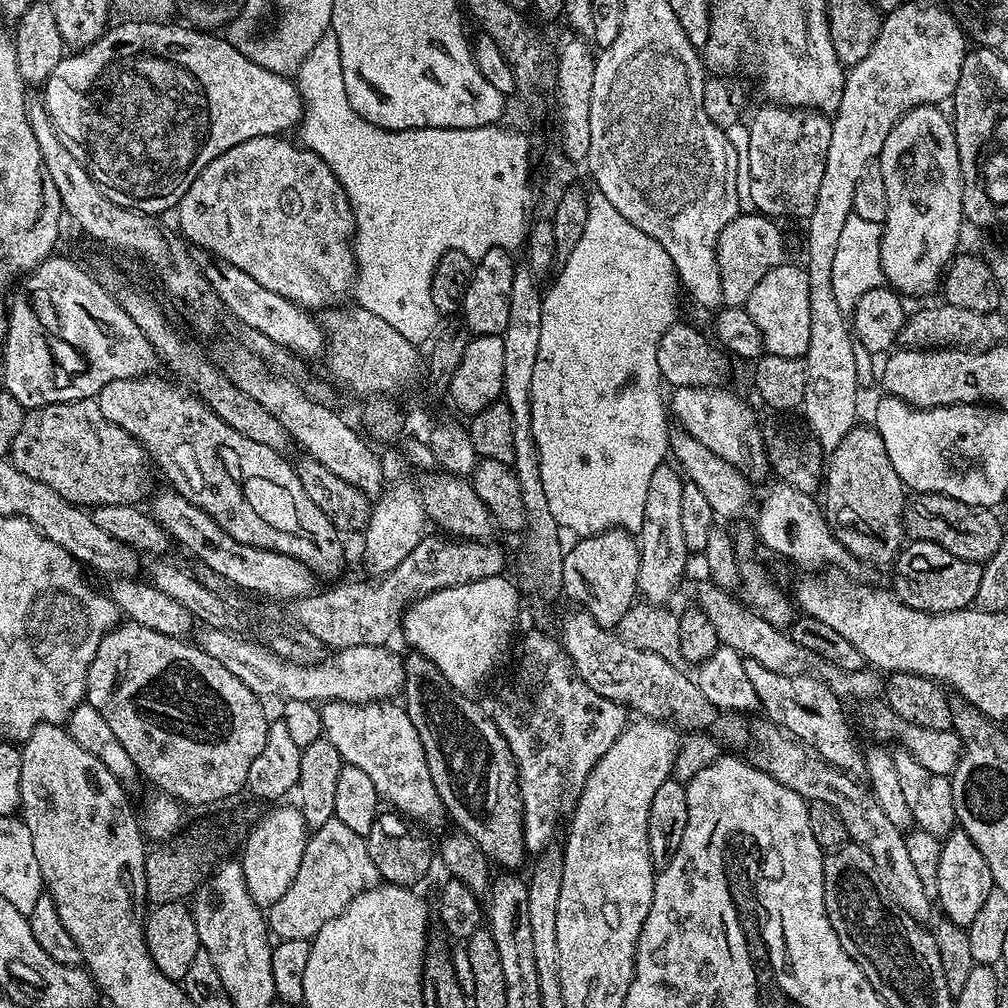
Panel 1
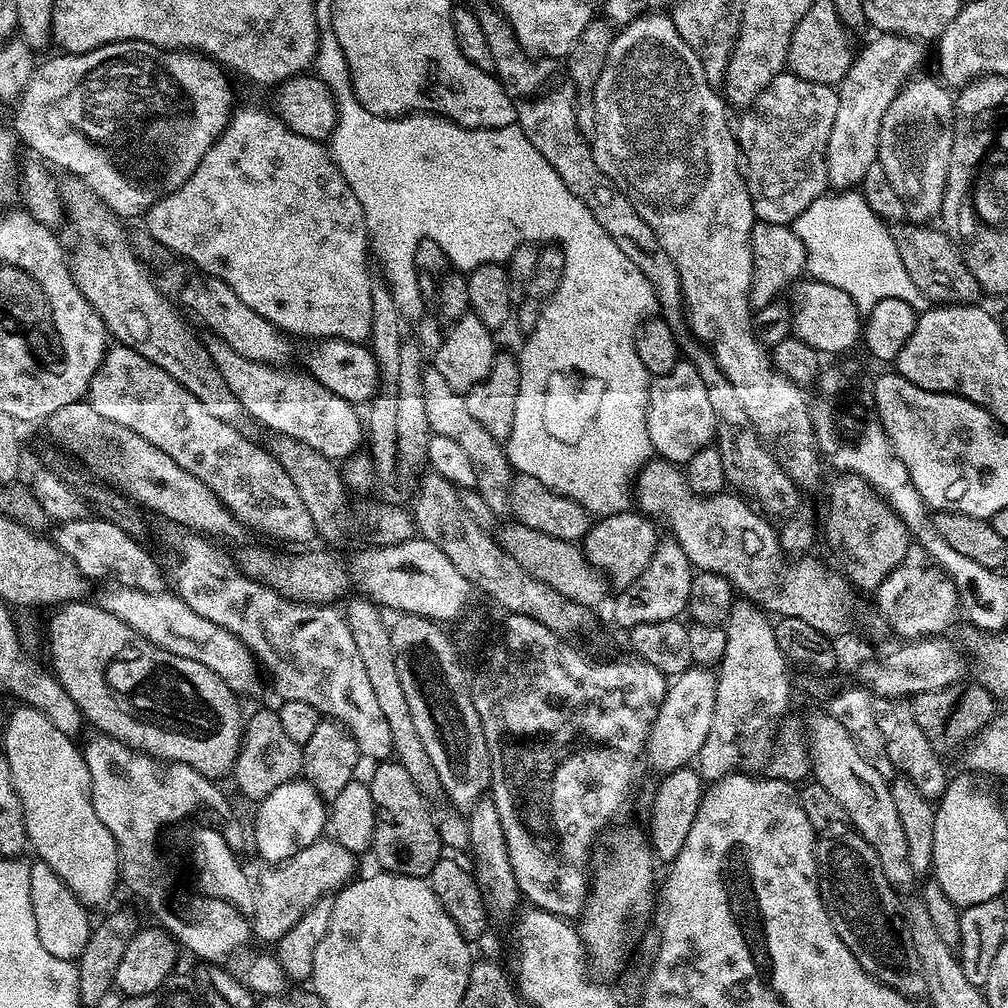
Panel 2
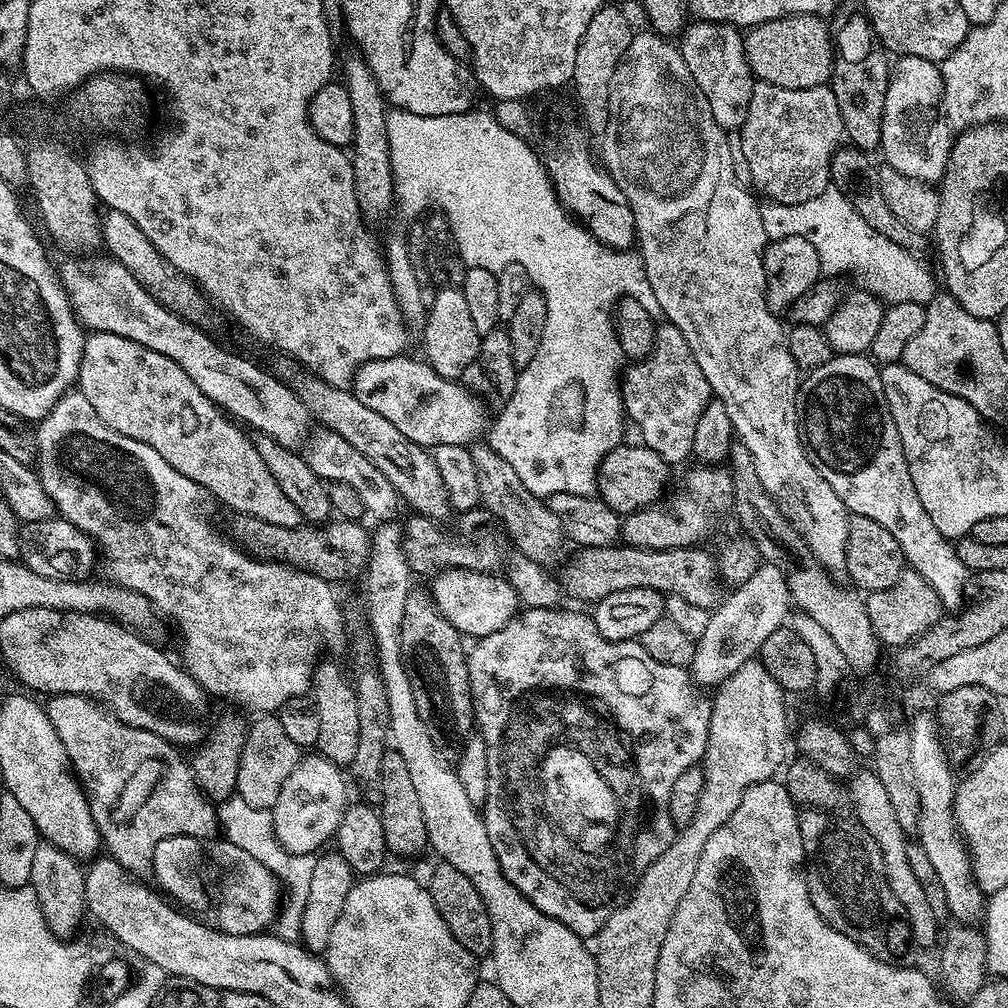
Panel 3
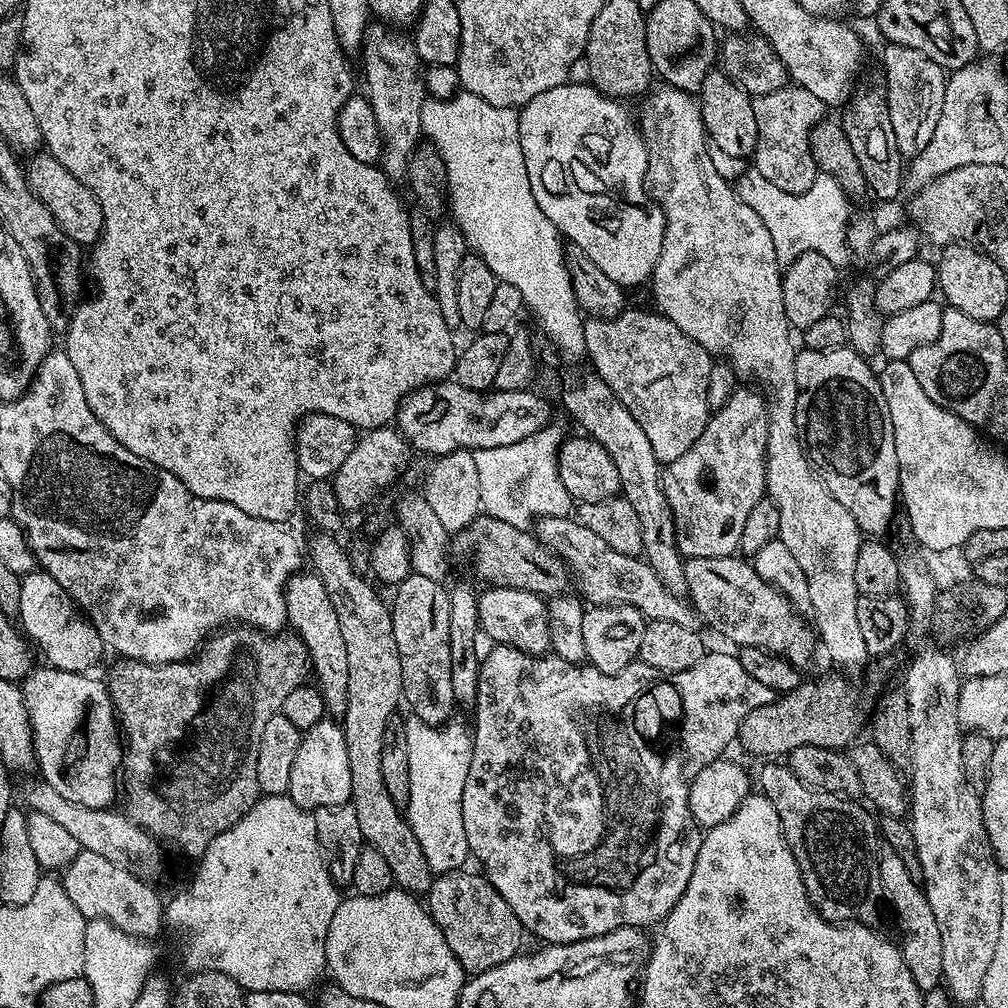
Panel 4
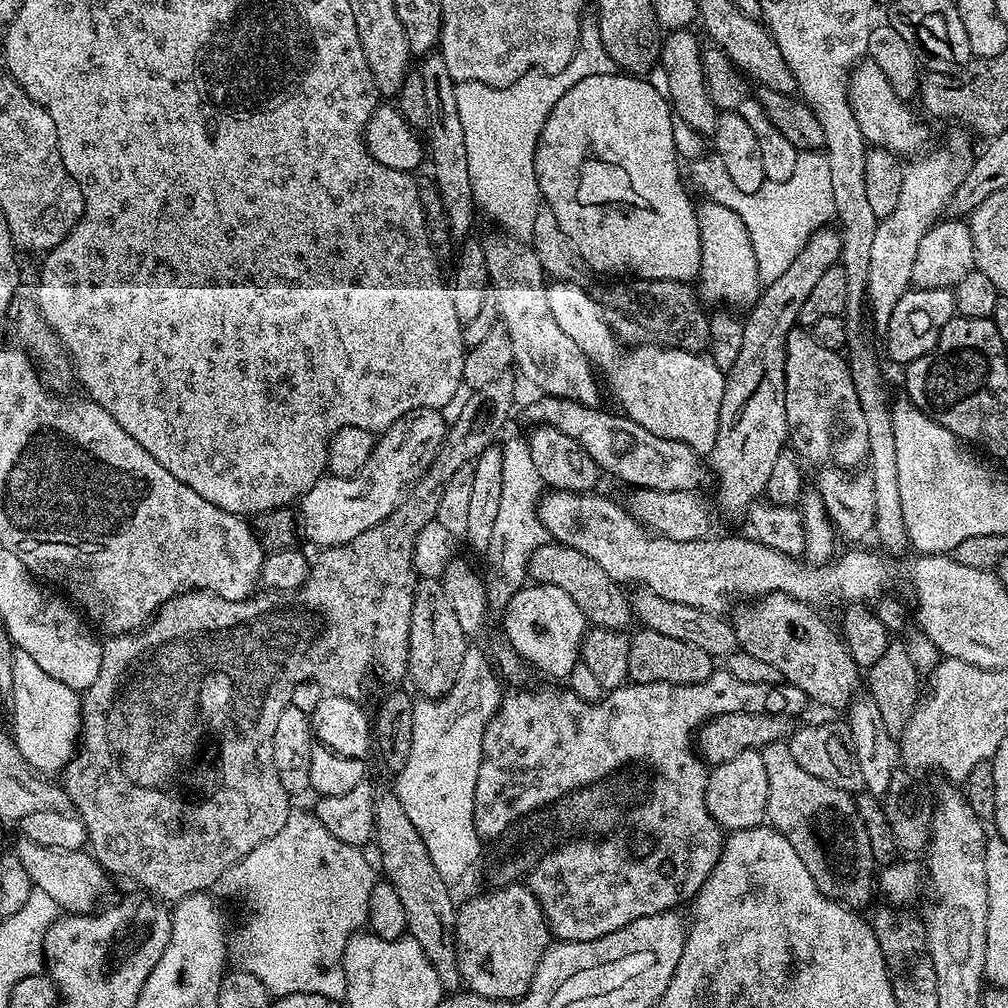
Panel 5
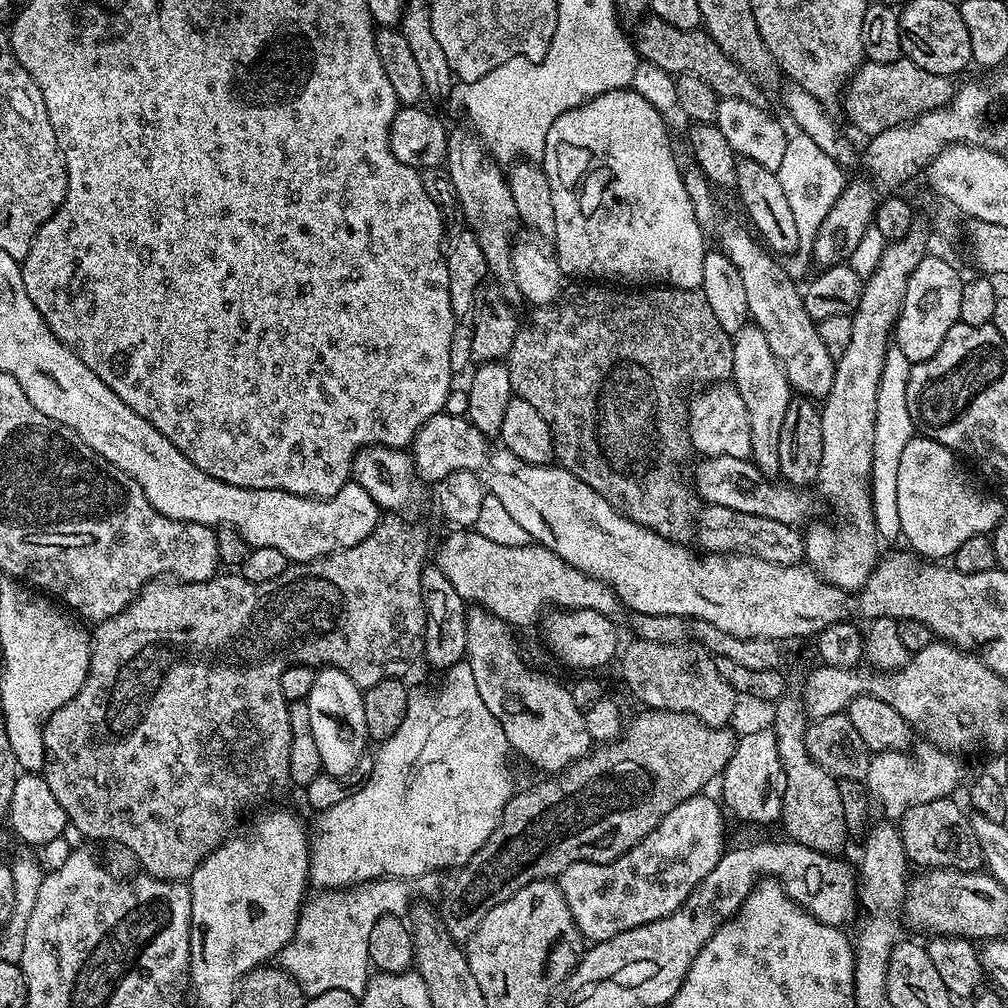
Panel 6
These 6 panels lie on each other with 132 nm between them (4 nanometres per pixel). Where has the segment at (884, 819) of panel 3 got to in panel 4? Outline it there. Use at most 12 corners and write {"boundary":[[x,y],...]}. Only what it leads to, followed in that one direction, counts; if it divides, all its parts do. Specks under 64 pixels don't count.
{"boundary":[[881,847],[880,885],[921,993],[941,987],[942,936],[921,881]]}

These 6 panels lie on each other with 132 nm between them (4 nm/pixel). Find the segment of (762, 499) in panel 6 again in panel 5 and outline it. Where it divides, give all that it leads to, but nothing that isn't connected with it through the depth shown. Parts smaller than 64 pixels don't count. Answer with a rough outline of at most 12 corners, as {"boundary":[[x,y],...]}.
{"boundary":[[541,395],[529,425],[562,430],[633,489],[704,490],[705,457],[600,406]]}

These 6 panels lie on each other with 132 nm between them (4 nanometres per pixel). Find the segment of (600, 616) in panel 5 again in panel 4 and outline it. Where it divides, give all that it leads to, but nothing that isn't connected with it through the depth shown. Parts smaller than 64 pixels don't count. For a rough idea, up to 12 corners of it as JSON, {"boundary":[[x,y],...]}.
{"boundary":[[487,514],[454,544],[493,588],[567,593],[570,569],[528,530]]}

